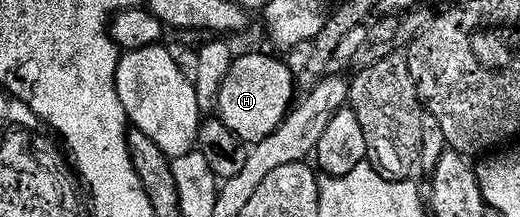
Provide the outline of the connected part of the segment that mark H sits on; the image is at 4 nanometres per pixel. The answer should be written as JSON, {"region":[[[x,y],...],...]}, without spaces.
{"region":[[[241,55],[233,60],[231,69],[217,94],[216,118],[242,140],[252,145],[262,143],[288,117],[294,104],[295,71],[273,55]]]}

